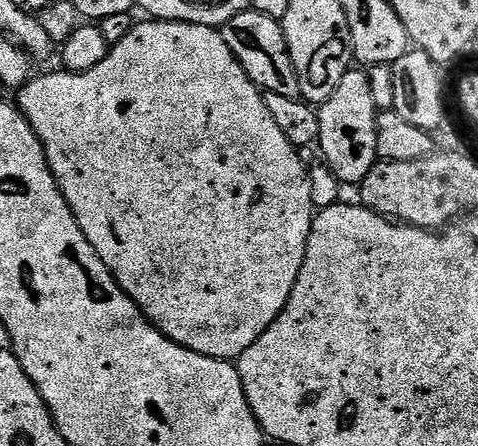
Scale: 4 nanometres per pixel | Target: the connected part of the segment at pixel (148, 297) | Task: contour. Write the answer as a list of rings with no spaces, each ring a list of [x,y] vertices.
[[[146,19],[143,25],[135,24],[130,33],[124,35],[124,39],[120,39],[120,43],[116,43],[111,48],[110,54],[100,63],[96,63],[96,67],[92,67],[83,73],[61,72],[42,73],[39,77],[38,74],[31,76],[30,80],[17,90],[16,104],[28,119],[28,123],[36,131],[38,138],[42,140],[42,146],[48,159],[48,167],[52,171],[56,183],[62,189],[68,207],[72,207],[72,215],[76,215],[76,219],[80,223],[80,231],[84,231],[88,243],[92,243],[92,247],[96,247],[96,255],[100,255],[100,259],[104,259],[104,263],[110,274],[116,279],[116,283],[138,304],[142,314],[163,335],[176,343],[180,343],[180,347],[188,347],[188,351],[196,351],[200,355],[208,355],[212,359],[220,359],[231,363],[237,362],[238,357],[244,355],[244,351],[248,351],[248,347],[252,347],[252,343],[256,343],[256,339],[260,339],[260,335],[264,335],[264,331],[268,331],[268,327],[272,327],[272,323],[278,318],[280,311],[284,311],[284,303],[288,303],[288,295],[292,295],[292,287],[296,287],[296,279],[300,275],[300,267],[304,263],[304,255],[308,247],[308,235],[314,222],[316,210],[312,203],[312,187],[310,186],[308,165],[307,162],[302,162],[302,157],[298,154],[301,152],[288,139],[288,135],[284,131],[280,131],[280,123],[276,123],[276,119],[272,119],[272,111],[268,111],[263,90],[259,89],[253,79],[246,74],[244,67],[236,59],[236,55],[230,50],[228,43],[223,39],[217,28],[208,25],[189,25],[187,21]]]

